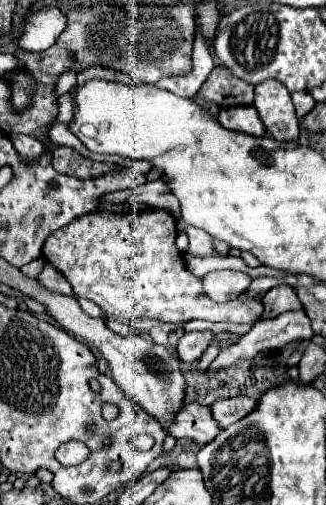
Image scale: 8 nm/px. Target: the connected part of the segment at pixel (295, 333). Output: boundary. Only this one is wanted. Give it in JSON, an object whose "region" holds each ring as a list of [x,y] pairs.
{"region":[[[302,309],[282,313],[274,319],[256,321],[236,343],[220,349],[218,357],[210,365],[210,371],[220,371],[242,359],[254,359],[256,353],[264,349],[282,349],[286,343],[296,339],[302,339]]]}

